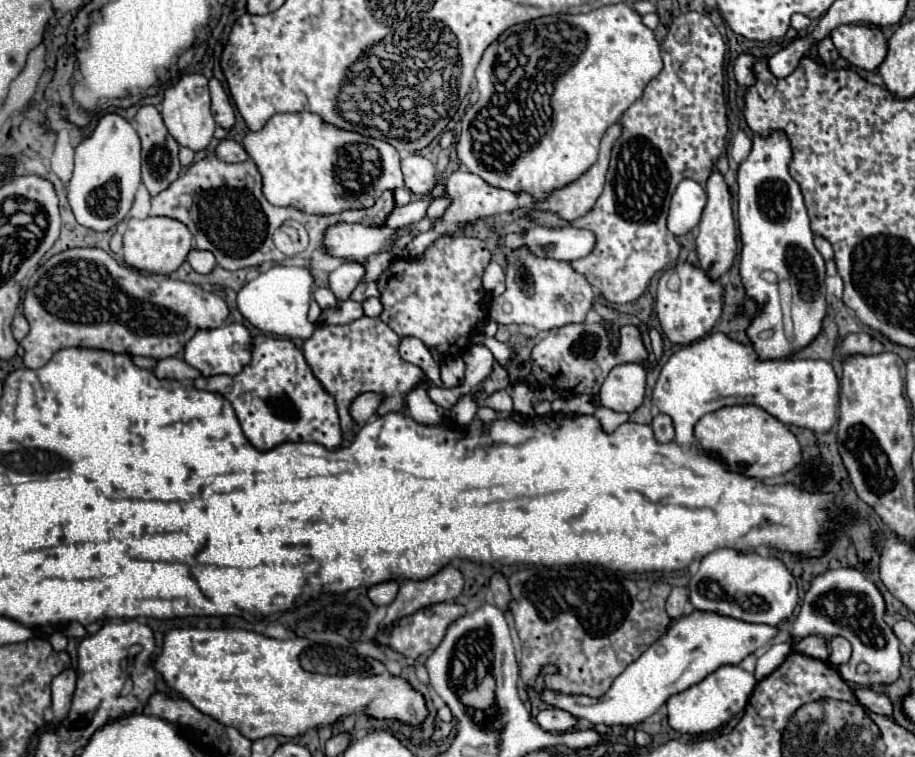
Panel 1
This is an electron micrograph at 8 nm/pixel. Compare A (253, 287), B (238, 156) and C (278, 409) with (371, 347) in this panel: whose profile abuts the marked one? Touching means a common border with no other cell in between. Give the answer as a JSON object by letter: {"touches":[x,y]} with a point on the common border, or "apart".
{"A":{"touches":[311,333]},"B":"apart","C":{"touches":[325,392]}}

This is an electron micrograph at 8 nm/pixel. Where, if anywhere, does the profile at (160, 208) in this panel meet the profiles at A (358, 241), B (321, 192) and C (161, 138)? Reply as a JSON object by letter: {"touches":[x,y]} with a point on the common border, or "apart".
{"A":{"touches":[349,222]},"B":{"touches":[304,210]},"C":{"touches":[170,184]}}

